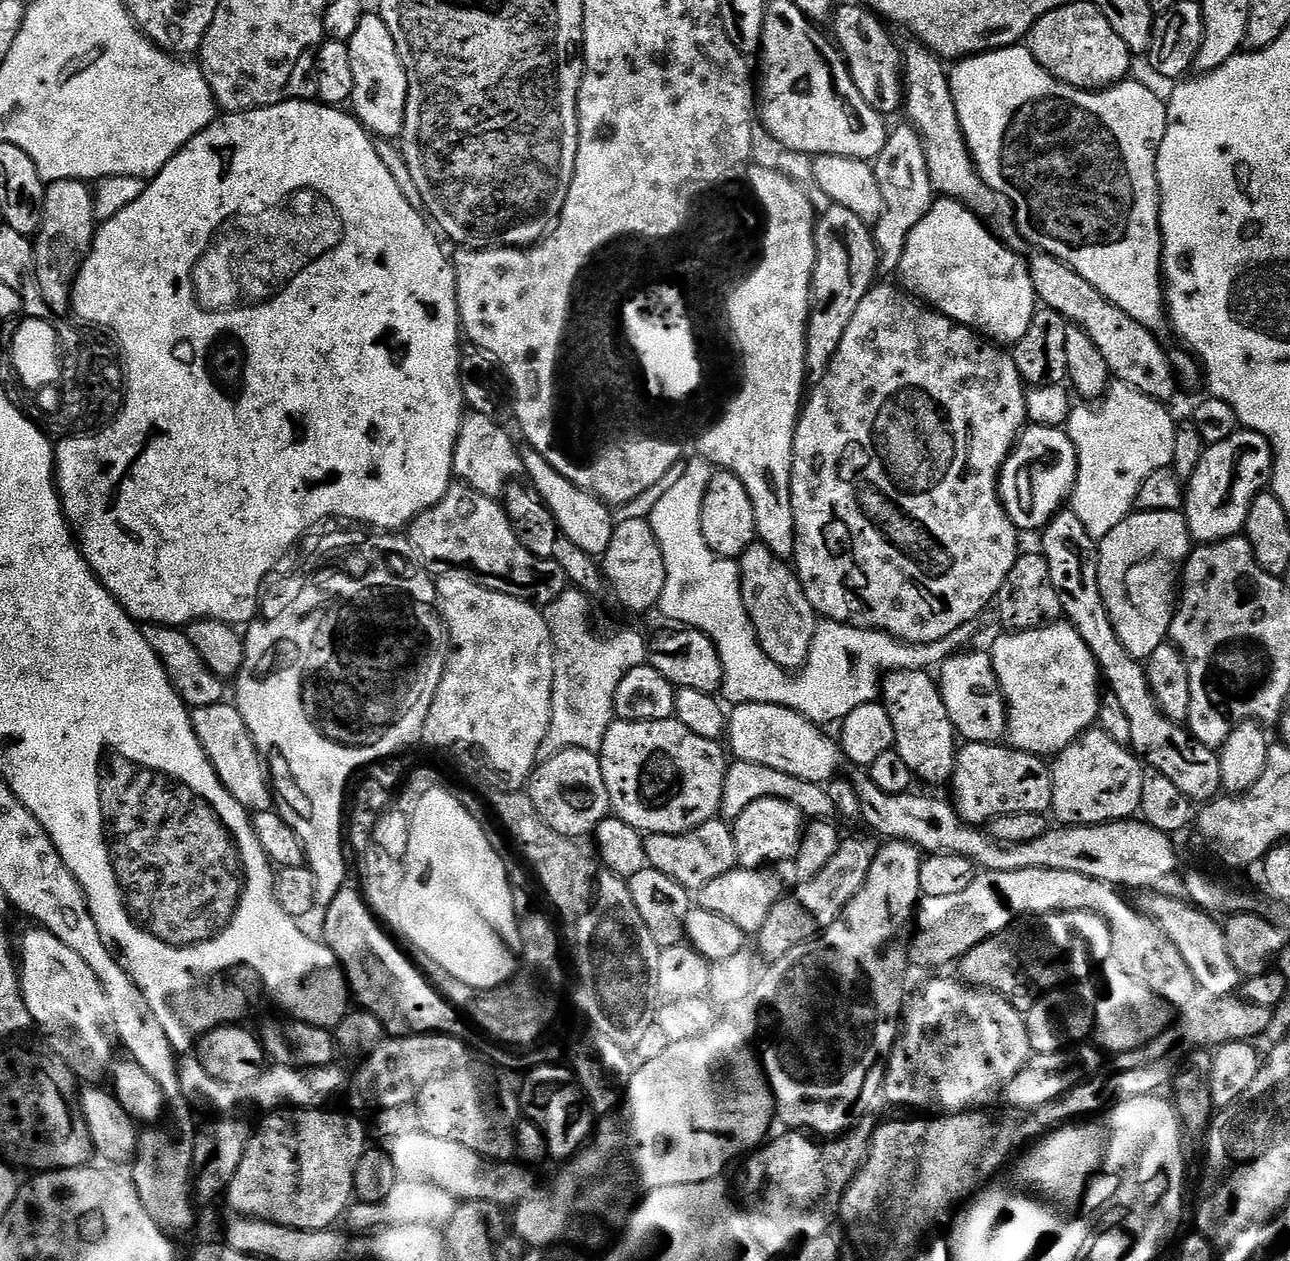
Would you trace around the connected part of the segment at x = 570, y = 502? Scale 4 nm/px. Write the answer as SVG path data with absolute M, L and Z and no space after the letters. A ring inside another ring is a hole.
M525 447L522 457L527 483L544 499L545 506L556 520L558 531L566 534L566 538L570 538L574 546L586 550L586 554L590 554L593 558L603 557L614 527L612 516L608 513L611 512L609 505L603 500L597 500L587 488L579 488L577 484L558 474L558 470L554 470L554 466L550 466L550 462L546 462L546 458L542 458L542 454L538 454L532 448Z

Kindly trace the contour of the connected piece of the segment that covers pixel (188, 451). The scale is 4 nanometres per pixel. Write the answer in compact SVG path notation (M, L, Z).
M291 100L269 108L221 115L213 120L206 130L198 133L181 152L174 154L174 158L166 162L161 172L145 183L142 198L136 199L131 206L126 206L126 210L114 214L114 218L103 221L97 227L88 257L85 258L80 273L76 275L76 284L72 288L71 311L83 314L88 320L101 320L103 324L112 324L112 328L120 332L120 340L124 340L124 352L128 352L132 392L128 395L128 408L124 408L124 416L120 416L120 424L116 424L116 428L108 428L108 432L104 432L100 440L80 440L73 434L69 444L55 445L56 490L60 493L64 516L78 537L84 561L91 566L92 573L108 587L111 596L141 625L187 626L194 620L220 620L224 624L247 626L258 616L256 607L260 604L260 583L299 545L301 538L307 536L321 522L331 521L328 520L331 516L337 516L337 521L355 522L376 530L404 530L415 516L421 516L427 508L435 506L454 483L454 442L458 436L460 421L466 415L464 386L462 375L460 376L462 329L456 301L456 270L450 256L440 249L440 244L436 241L437 233L430 227L421 209L410 206L410 202L406 202L403 197L402 190L398 190L398 182L394 182L394 176L386 170L386 164L382 162L377 141L355 115L345 112L339 107L312 100Z

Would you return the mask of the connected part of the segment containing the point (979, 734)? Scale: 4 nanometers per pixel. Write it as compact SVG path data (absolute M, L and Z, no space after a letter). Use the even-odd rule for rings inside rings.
M961 651L957 655L948 657L943 664L939 665L938 683L942 694L942 702L946 706L946 714L950 714L952 727L956 729L957 737L961 741L970 744L999 744L1008 734L1008 703L1000 693L1000 683L992 669L991 651L972 651Z

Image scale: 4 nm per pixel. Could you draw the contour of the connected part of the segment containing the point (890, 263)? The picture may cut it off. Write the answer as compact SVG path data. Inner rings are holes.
M910 126L893 127L888 134L882 154L874 161L878 186L882 194L884 209L874 225L876 249L880 252L880 272L895 273L902 262L908 236L918 226L934 203L934 193L930 186L930 172L926 170L926 154L922 150L920 135Z

